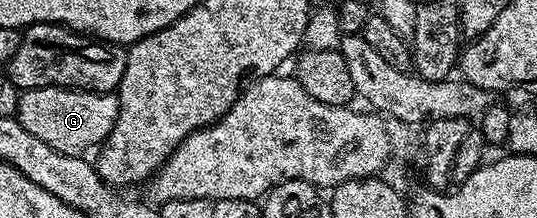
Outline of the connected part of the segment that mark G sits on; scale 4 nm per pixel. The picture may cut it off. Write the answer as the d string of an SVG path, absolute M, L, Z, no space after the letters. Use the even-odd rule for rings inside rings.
M53 85L43 89L25 90L18 98L16 119L22 124L24 131L29 131L32 135L36 135L36 139L48 143L48 147L52 147L52 151L60 151L64 155L80 157L89 154L90 148L93 150L95 147L101 146L102 142L106 140L106 136L112 131L117 114L117 92L90 93L87 89L61 89Z

